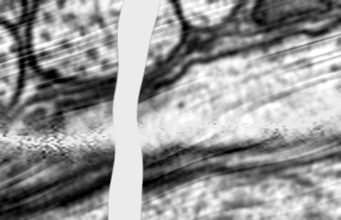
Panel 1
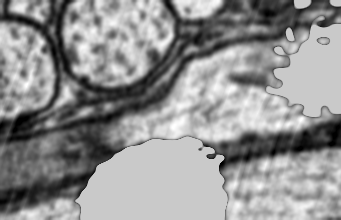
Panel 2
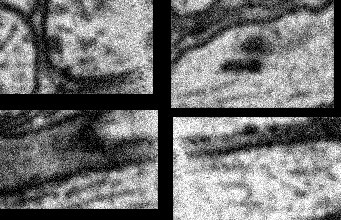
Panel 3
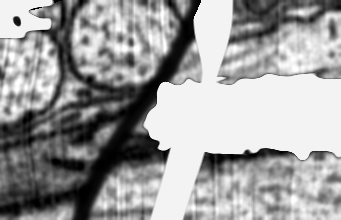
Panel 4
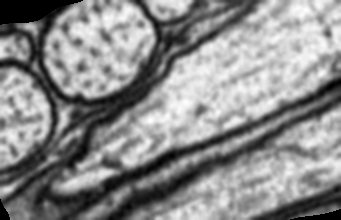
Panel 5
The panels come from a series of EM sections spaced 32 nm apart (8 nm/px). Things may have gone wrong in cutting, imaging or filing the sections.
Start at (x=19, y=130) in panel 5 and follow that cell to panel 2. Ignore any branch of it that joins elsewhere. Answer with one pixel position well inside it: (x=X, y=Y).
(x=0, y=75)

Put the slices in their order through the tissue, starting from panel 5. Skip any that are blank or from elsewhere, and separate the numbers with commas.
5, 1, 4, 2, 3

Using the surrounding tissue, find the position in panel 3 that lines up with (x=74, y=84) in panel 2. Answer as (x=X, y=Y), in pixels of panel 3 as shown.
(x=54, y=75)

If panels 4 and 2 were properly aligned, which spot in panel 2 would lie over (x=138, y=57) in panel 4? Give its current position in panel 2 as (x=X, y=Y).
(x=129, y=55)

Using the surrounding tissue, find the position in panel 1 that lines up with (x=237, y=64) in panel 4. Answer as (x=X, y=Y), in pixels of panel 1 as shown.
(x=246, y=73)

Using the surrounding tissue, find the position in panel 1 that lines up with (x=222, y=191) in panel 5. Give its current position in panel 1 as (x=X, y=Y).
(x=214, y=202)

